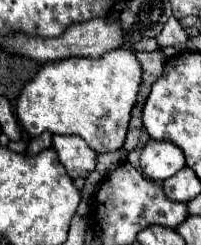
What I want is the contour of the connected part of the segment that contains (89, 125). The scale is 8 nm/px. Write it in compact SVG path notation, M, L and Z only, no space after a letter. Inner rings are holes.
M114 48L106 52L106 56L96 58L96 60L94 58L64 58L64 60L48 62L24 86L16 102L16 114L18 114L22 128L32 138L40 136L46 130L52 134L78 134L98 154L116 152L124 144L130 110L136 104L140 82L142 82L142 68L140 68L140 62L136 60L136 54L130 48Z

